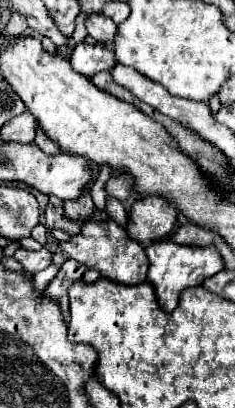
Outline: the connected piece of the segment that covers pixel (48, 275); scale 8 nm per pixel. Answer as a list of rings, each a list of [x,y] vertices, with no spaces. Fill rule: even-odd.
[[[50,265],[46,271],[40,271],[38,275],[34,275],[32,279],[34,279],[36,289],[38,289],[38,291],[46,289],[46,287],[48,287],[48,283],[50,283],[50,281],[54,279],[54,275],[58,273],[58,269],[60,269],[60,265]]]

